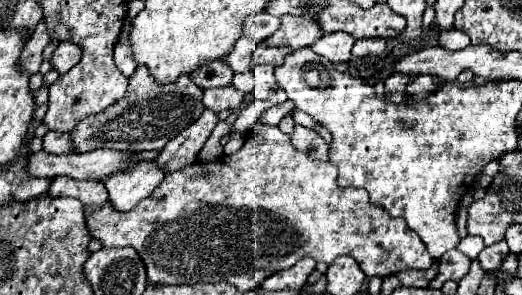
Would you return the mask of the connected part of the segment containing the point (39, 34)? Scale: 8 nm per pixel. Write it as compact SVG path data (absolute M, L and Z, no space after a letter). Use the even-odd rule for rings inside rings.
M40 23L40 25L34 29L34 33L30 35L30 39L26 41L18 65L20 65L24 71L28 71L30 75L32 75L32 73L38 73L38 69L40 69L40 65L42 65L42 51L44 51L44 47L46 47L48 43L50 43L50 35L48 35L48 31L46 31L46 25Z

